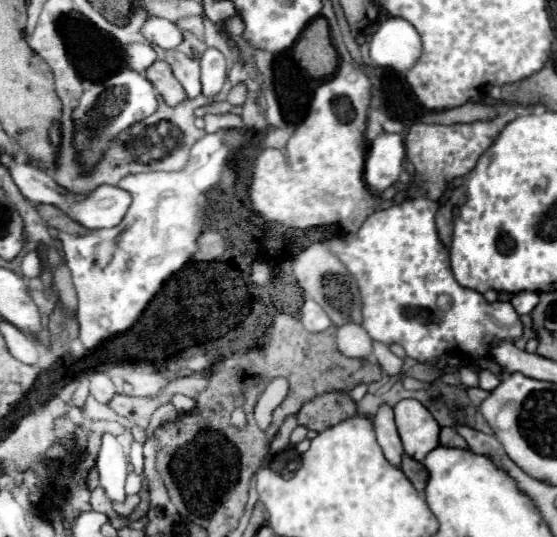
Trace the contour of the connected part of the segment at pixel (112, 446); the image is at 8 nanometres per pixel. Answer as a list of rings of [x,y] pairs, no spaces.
[[[107,432],[103,434],[101,440],[103,442],[97,458],[99,484],[105,488],[111,502],[123,502],[123,486],[125,486],[125,476],[129,472],[127,456],[113,434]]]

